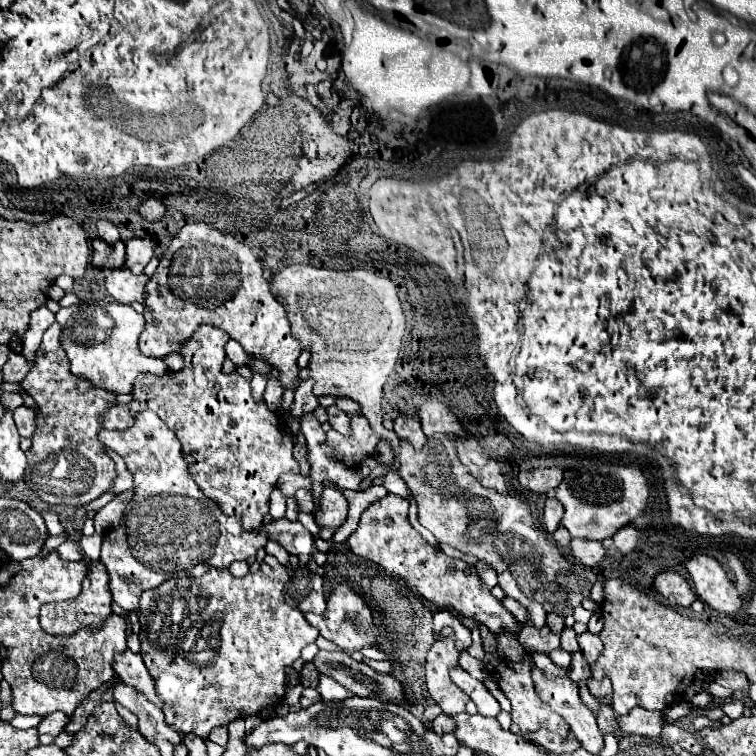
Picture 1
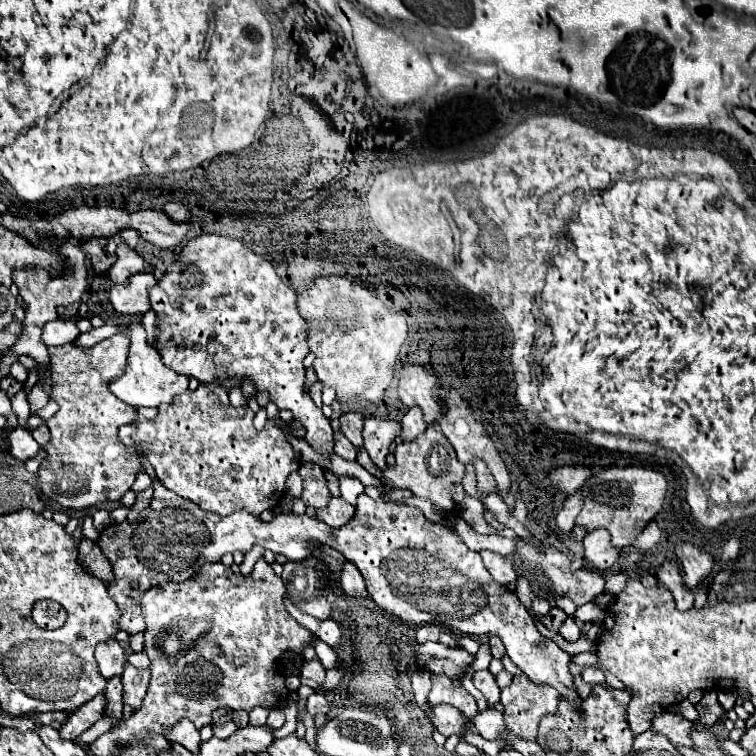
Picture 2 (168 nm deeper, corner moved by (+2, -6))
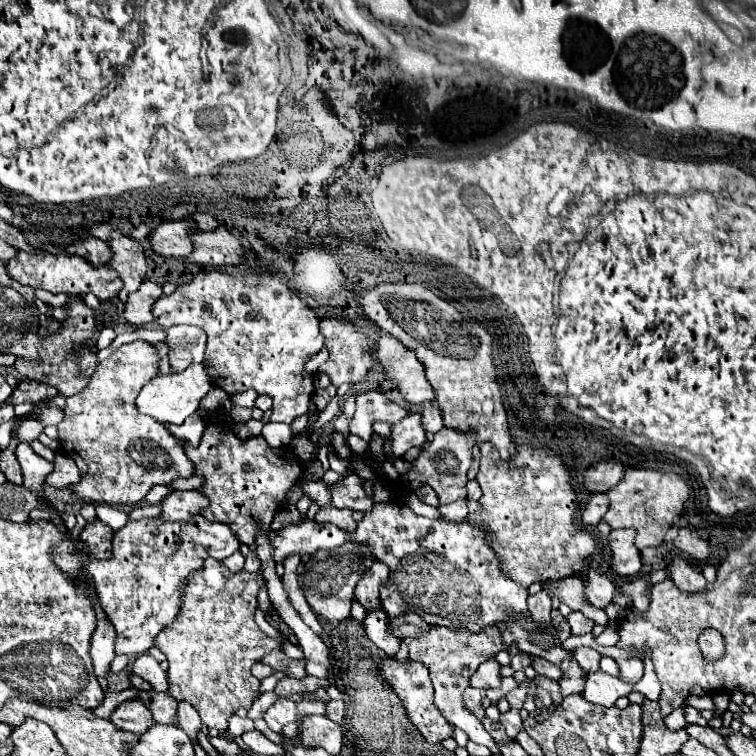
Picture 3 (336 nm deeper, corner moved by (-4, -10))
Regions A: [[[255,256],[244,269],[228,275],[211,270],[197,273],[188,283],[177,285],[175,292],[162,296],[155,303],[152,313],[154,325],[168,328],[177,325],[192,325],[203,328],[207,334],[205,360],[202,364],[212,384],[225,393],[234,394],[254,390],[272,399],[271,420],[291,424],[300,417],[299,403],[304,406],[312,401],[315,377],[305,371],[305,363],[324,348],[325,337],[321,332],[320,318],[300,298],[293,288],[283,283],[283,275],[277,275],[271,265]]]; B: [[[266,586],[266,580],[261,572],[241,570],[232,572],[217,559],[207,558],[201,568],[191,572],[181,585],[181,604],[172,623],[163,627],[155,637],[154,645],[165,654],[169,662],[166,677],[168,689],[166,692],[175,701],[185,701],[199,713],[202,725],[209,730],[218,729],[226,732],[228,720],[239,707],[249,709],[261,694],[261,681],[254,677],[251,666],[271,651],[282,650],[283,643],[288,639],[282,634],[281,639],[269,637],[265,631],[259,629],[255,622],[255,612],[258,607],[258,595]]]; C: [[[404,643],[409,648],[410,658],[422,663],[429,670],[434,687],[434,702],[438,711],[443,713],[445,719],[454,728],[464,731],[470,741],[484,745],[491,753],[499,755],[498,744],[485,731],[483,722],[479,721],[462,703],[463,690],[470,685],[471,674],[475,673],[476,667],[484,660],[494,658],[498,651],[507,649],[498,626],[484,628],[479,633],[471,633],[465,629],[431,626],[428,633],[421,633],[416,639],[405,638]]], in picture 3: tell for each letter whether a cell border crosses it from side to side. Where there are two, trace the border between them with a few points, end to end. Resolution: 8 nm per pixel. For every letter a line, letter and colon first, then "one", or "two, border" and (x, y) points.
A: one
B: one
C: one

